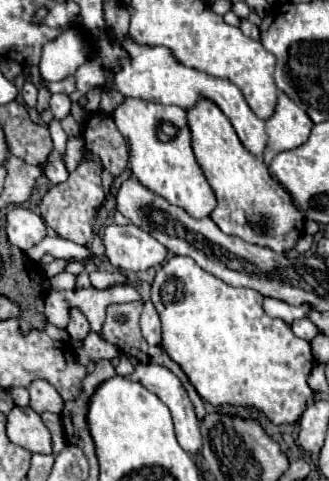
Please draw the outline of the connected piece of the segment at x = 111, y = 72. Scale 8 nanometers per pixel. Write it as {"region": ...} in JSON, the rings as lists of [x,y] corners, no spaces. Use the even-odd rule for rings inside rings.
{"region":[[[103,32],[103,34],[95,36],[95,50],[97,52],[91,54],[75,72],[77,90],[69,95],[72,102],[77,102],[86,96],[91,88],[103,90],[103,88],[107,88],[107,84],[111,84],[115,90],[119,90],[125,98],[141,98],[141,100],[151,100],[157,104],[173,104],[183,110],[197,106],[199,100],[211,100],[231,120],[243,146],[255,156],[263,154],[265,144],[267,144],[265,122],[259,120],[251,112],[241,90],[227,78],[217,78],[217,76],[205,74],[201,70],[189,68],[173,56],[171,48],[139,44],[139,42],[131,40],[129,36],[113,38],[109,32]]]}

